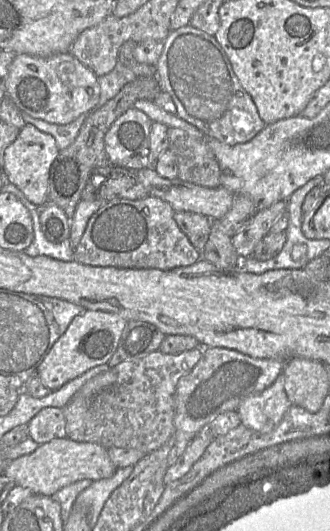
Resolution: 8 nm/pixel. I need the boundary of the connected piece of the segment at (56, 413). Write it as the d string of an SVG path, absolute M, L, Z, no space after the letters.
M43 408L27 426L29 437L39 445L67 436L66 418L61 408Z

